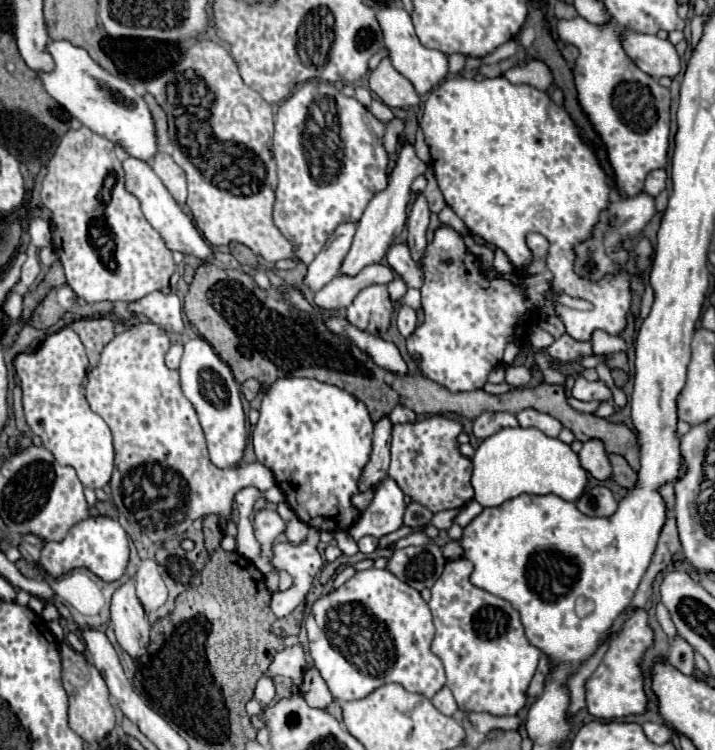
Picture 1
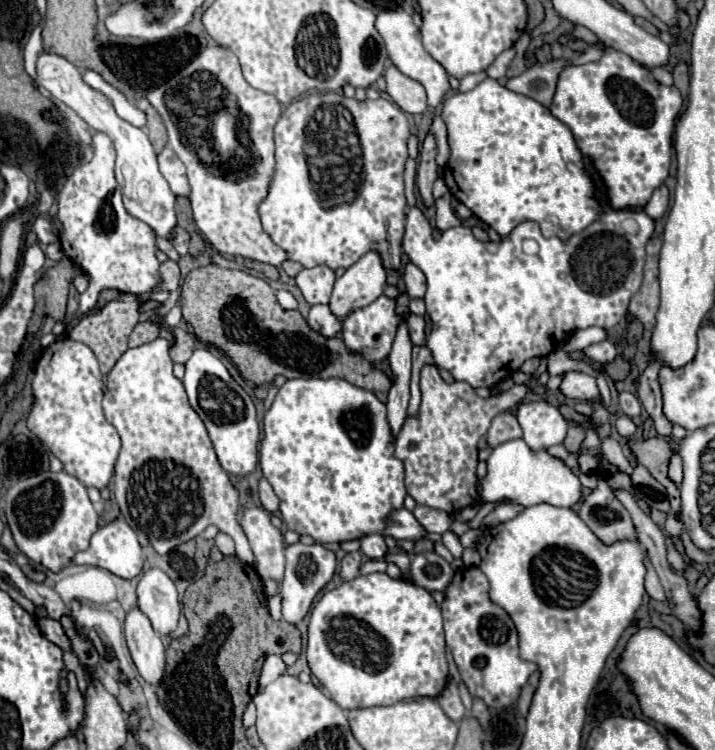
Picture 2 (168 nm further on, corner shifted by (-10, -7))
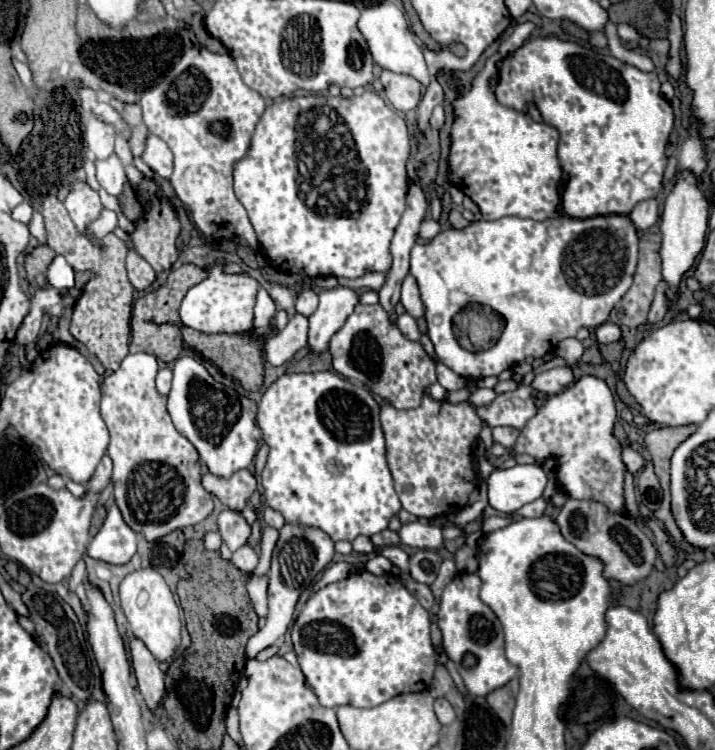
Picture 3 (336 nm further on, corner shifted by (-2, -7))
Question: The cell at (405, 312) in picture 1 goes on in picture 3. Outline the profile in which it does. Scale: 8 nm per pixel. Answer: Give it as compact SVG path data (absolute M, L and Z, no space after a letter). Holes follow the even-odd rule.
M401 314L399 318L397 318L397 328L403 332L403 336L407 336L409 340L419 340L421 338L421 332L419 332L419 328L417 328L417 322L415 322L415 318L411 316L411 314Z

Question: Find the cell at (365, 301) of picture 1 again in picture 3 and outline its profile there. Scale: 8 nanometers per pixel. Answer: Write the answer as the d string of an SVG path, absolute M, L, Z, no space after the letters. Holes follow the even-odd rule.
M357 304L345 326L331 338L329 352L333 356L333 368L339 374L385 398L395 408L417 408L425 388L437 382L437 362L419 342L407 340L397 326L389 322L389 316L381 304Z

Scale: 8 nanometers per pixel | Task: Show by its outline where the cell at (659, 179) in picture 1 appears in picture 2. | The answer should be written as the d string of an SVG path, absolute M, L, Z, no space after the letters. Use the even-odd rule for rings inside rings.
M661 186L653 192L651 200L647 202L647 206L643 210L647 212L647 216L657 220L667 212L667 208L669 208L669 190L667 190L667 186Z

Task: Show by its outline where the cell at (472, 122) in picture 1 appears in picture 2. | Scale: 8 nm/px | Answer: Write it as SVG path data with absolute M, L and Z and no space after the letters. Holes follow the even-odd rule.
M485 78L483 82L479 82L479 84L477 84L473 90L469 90L469 92L463 92L463 94L461 94L461 92L455 92L455 94L451 94L451 96L445 100L445 104L443 104L441 118L443 118L445 124L447 124L449 146L451 146L451 158L449 158L449 162L447 162L447 166L445 166L445 174L443 174L445 184L449 186L451 194L453 194L459 202L463 202L467 208L471 208L473 214L475 214L477 218L481 218L485 224L489 224L499 236L507 236L507 234L513 230L513 226L519 224L519 222L523 222L523 220L535 220L535 222L539 222L541 232L543 232L545 236L559 236L559 238L565 240L565 238L569 238L571 234L577 234L577 232L585 230L591 222L595 222L595 220L599 218L599 202L593 198L595 188L593 188L591 178L589 178L589 176L585 174L585 170L583 170L581 152L579 152L579 148L577 148L577 144L575 144L575 138L573 138L571 130L569 130L563 122L559 122L559 120L557 120L545 106L541 106L539 102L535 102L535 100L523 96L523 94L517 94L517 92L507 90L505 86L501 86L501 84L499 84L497 80L493 80L493 78Z

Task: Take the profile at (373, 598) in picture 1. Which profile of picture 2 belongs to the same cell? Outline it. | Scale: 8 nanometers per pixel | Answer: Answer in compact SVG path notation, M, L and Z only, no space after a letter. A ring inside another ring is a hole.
M385 572L357 576L325 592L315 604L309 620L307 662L311 674L325 686L331 698L345 710L391 706L417 696L439 696L447 684L447 656L441 610L425 588L405 578L391 578Z

